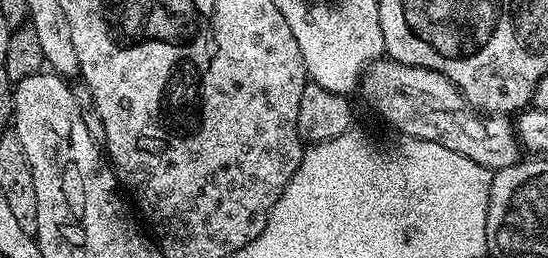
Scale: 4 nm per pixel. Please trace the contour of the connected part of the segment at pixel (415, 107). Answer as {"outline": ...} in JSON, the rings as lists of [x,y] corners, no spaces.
{"outline":[[[380,58],[366,69],[360,92],[403,137],[436,142],[491,170],[519,163],[516,128],[505,116],[479,115],[451,80],[434,70]]]}

